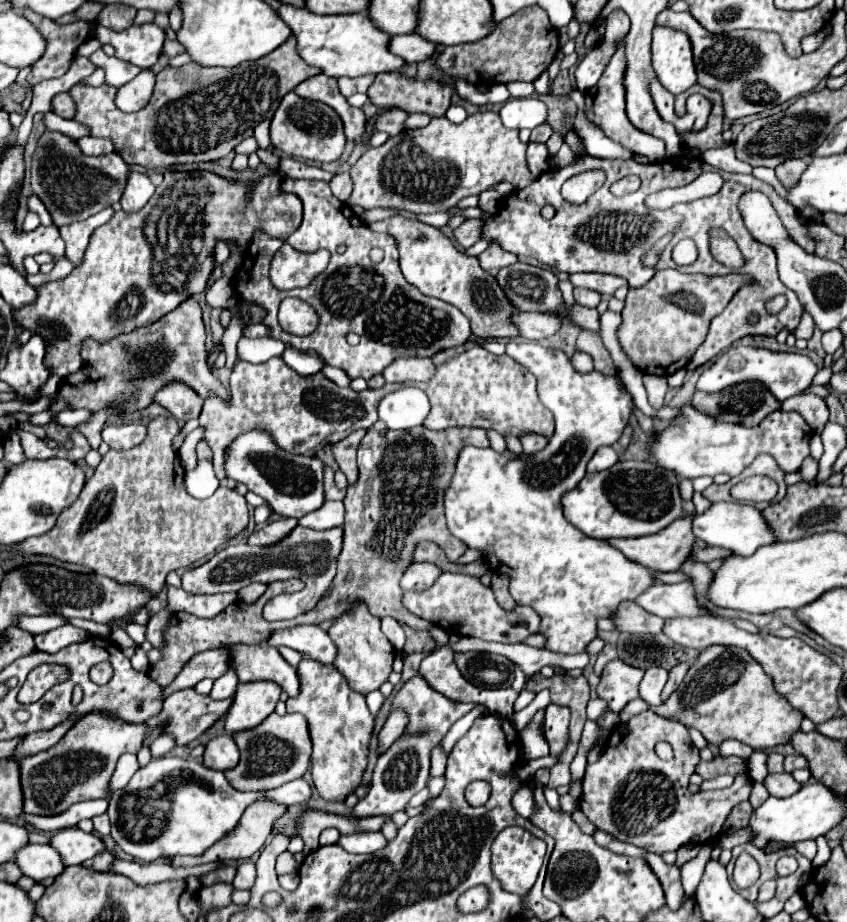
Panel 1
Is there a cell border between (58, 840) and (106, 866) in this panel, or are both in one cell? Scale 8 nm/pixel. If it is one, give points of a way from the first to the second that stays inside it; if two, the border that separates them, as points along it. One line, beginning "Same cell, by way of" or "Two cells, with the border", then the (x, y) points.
Two cells, with the border (82, 865), (86, 860), (91, 860), (93, 857), (98, 856), (98, 854), (107, 851)

